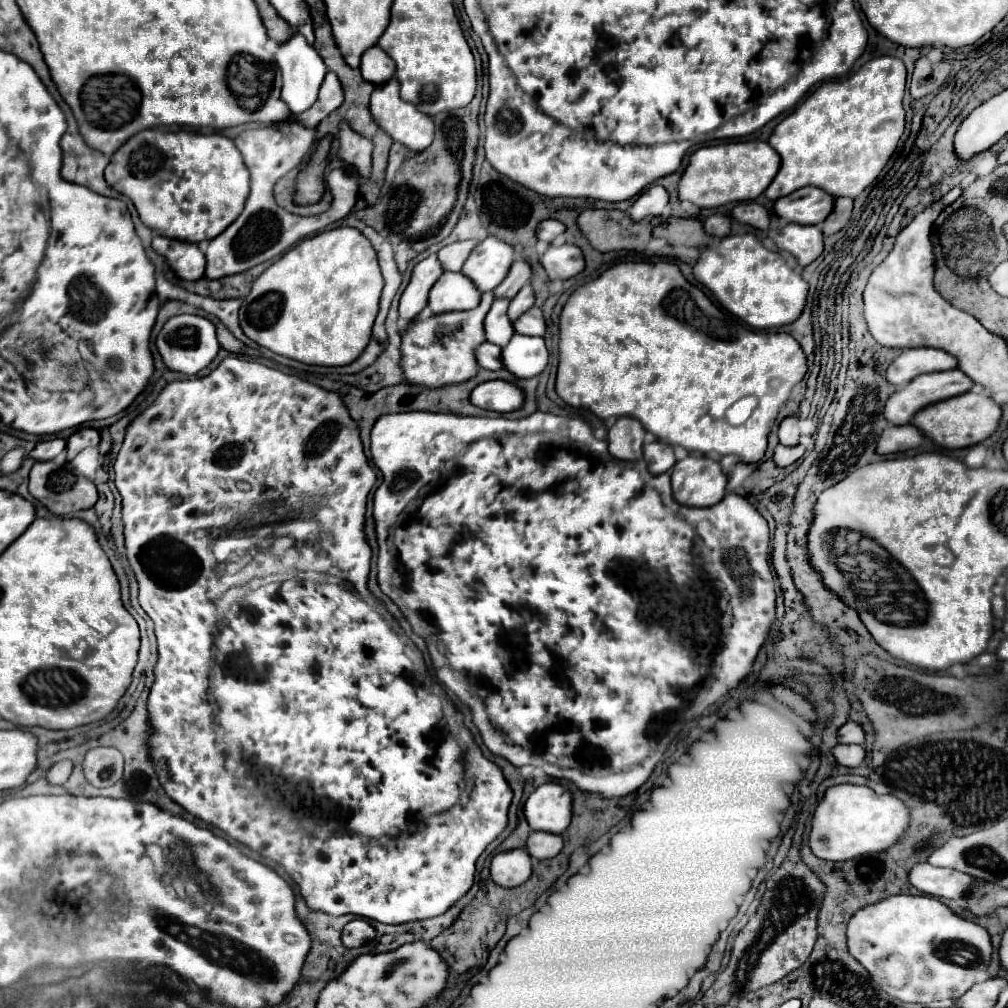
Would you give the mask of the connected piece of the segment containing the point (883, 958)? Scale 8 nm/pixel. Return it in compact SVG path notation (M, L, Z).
M898 894L874 906L858 910L848 922L848 950L870 972L872 980L890 996L902 1002L934 1002L958 998L986 978L992 960L992 940L986 928L954 914L946 904L932 896Z

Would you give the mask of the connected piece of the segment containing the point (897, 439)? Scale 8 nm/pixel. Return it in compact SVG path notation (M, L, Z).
M888 426L884 434L878 440L878 454L896 454L896 452L906 452L914 450L924 442L924 434L914 426Z

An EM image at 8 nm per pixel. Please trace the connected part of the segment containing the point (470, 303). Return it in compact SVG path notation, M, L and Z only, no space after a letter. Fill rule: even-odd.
M444 272L430 290L430 308L434 314L450 310L472 310L480 304L482 292L472 286L462 272Z

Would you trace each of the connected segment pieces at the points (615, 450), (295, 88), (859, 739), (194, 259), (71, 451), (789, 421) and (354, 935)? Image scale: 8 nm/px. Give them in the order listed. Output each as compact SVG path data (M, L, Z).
M618 418L608 430L608 450L618 460L640 460L646 430L634 418Z
M296 34L292 36L288 42L280 44L278 46L278 52L276 52L276 64L280 66L282 70L282 78L284 78L284 86L282 86L282 100L286 102L288 110L292 116L296 114L302 114L304 110L308 110L314 102L316 102L316 96L318 96L318 88L328 72L324 60L318 56L318 52L302 38L302 34Z
M846 722L840 728L840 742L842 744L864 744L866 742L866 732L864 732L862 724Z
M156 236L152 240L152 246L160 256L168 260L170 268L176 272L178 278L188 282L204 278L204 254L196 244Z
M80 428L76 430L70 438L68 438L68 460L72 460L80 450L88 448L88 446L98 446L100 442L100 432L94 428Z
M798 416L784 418L778 430L780 444L784 446L798 446Z
M352 920L342 930L342 944L346 948L358 948L372 938L374 938L374 928L366 920Z

